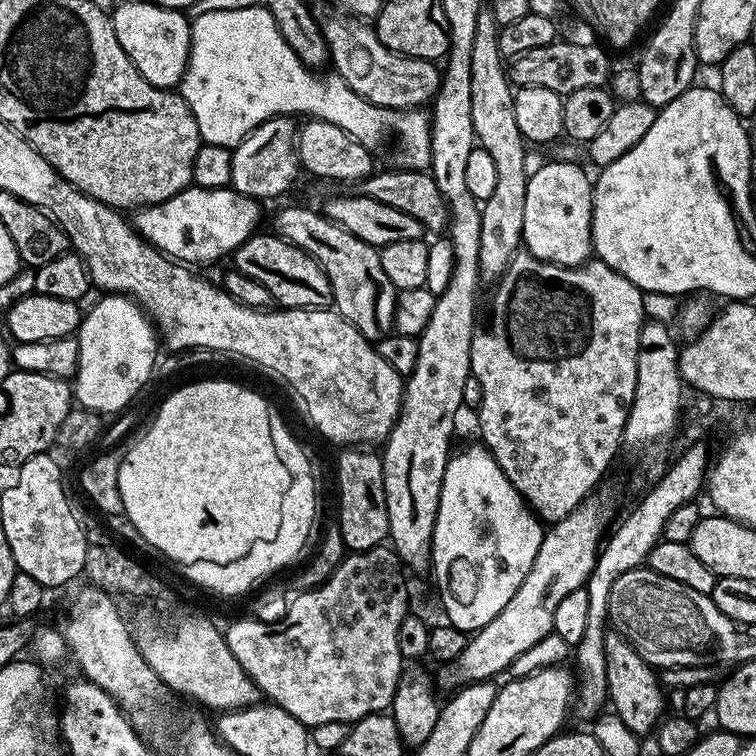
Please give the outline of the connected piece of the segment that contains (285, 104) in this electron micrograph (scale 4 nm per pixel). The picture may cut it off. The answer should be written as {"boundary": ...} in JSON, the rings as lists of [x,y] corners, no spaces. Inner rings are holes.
{"boundary":[[[256,4],[246,9],[211,10],[210,13],[193,19],[191,26],[192,55],[188,58],[188,69],[184,71],[178,92],[190,106],[194,122],[198,122],[198,134],[203,143],[234,149],[258,125],[270,119],[278,116],[308,117],[324,120],[327,124],[346,130],[346,134],[350,134],[370,150],[376,150],[379,144],[386,143],[393,136],[396,139],[396,148],[400,151],[399,163],[403,167],[424,170],[431,165],[432,126],[427,111],[383,108],[350,90],[341,76],[320,76],[324,74],[307,68],[298,54],[294,54],[294,50],[286,46],[286,38],[282,38],[282,34],[276,29],[268,8]]]}

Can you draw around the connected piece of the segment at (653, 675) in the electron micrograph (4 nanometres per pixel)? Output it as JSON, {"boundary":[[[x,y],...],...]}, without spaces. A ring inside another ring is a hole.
{"boundary":[[[615,630],[606,634],[604,643],[606,654],[606,682],[608,683],[608,700],[611,711],[635,736],[647,737],[660,727],[660,721],[666,716],[666,692],[660,683],[657,669],[644,660],[638,649]]]}

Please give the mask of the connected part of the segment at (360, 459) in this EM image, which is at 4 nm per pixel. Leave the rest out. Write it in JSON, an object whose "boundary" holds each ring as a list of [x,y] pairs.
{"boundary":[[[344,450],[336,464],[336,484],[340,487],[338,523],[349,553],[379,548],[388,540],[388,511],[384,489],[384,461],[372,450]]]}

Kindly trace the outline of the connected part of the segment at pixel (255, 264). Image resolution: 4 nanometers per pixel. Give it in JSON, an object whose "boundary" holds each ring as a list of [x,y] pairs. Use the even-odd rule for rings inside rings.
{"boundary":[[[257,234],[242,242],[230,257],[231,263],[236,263],[233,264],[235,271],[246,274],[246,278],[254,278],[254,282],[262,282],[277,305],[285,308],[328,308],[332,304],[332,287],[320,263],[283,236],[271,235]]]}

